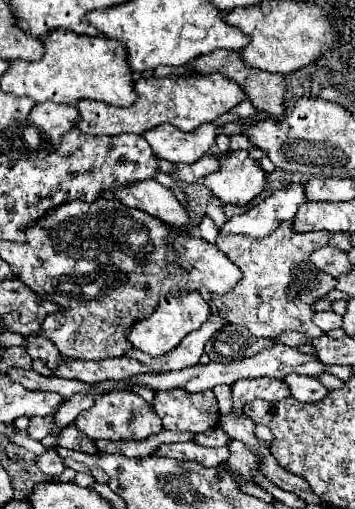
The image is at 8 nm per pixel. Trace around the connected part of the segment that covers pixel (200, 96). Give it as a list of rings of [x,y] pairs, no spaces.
[[[218,73],[212,75],[180,75],[164,79],[140,79],[134,85],[138,99],[128,107],[112,107],[102,101],[82,99],[78,103],[78,121],[76,127],[86,135],[120,135],[120,133],[146,133],[152,127],[170,123],[182,131],[194,131],[202,123],[214,121],[218,115],[230,111],[236,103],[246,99],[244,91],[238,85]]]

